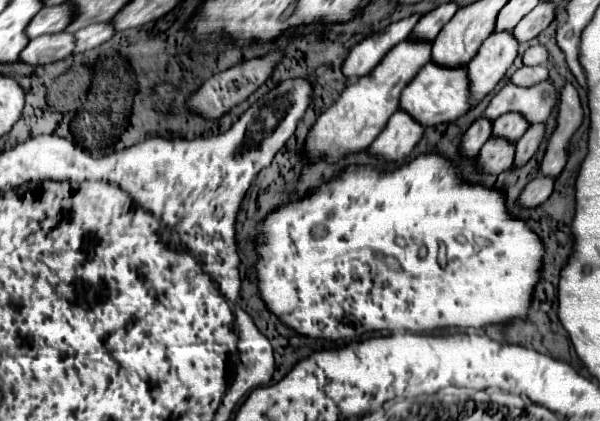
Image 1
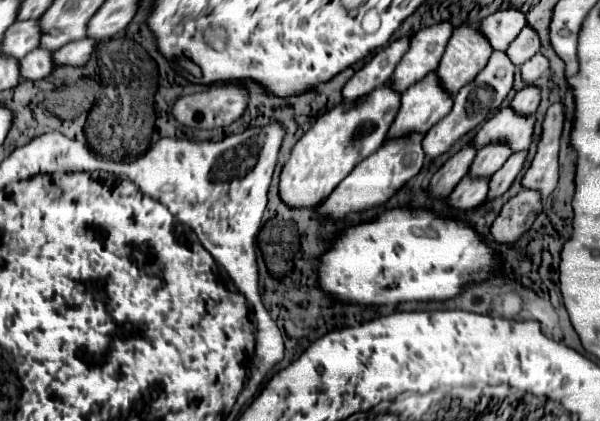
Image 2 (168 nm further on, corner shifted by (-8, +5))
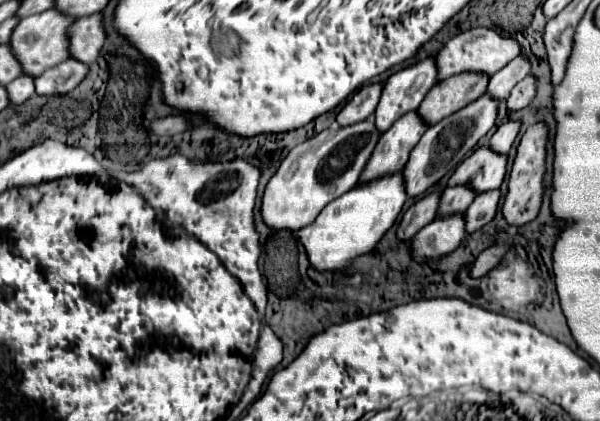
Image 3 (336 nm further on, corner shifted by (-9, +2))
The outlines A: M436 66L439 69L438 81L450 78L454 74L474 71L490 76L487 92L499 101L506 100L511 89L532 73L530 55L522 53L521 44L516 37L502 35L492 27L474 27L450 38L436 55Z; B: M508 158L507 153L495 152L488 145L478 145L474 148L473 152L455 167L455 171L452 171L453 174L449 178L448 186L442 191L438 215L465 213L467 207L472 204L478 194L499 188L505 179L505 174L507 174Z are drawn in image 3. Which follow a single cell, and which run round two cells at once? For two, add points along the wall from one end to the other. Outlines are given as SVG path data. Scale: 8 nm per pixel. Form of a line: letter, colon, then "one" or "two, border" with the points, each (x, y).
A: two, border (522, 53), (513, 57), (490, 77)
B: two, border (448, 185), (468, 184), (478, 193)

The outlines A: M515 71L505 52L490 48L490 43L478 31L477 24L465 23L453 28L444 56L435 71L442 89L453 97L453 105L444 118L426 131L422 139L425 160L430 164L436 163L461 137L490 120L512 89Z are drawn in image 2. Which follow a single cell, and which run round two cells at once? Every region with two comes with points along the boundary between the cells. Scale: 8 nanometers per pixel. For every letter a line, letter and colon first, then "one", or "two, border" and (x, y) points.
A: two, border (493, 51), (482, 70), (453, 98)

